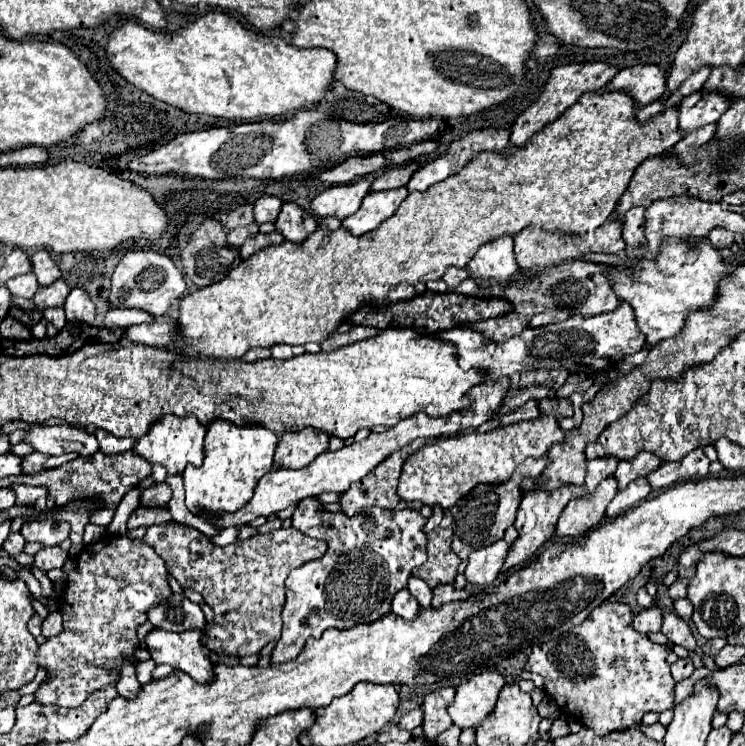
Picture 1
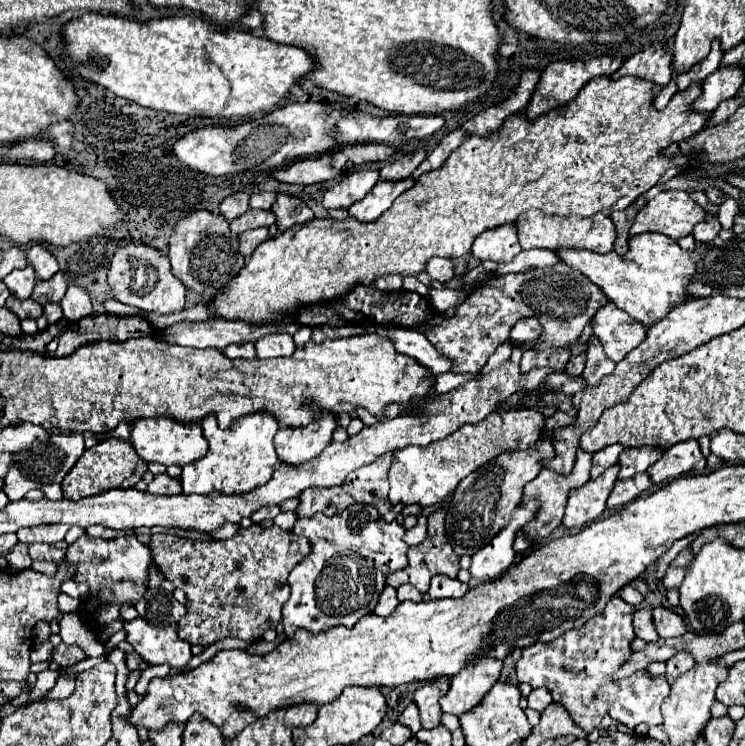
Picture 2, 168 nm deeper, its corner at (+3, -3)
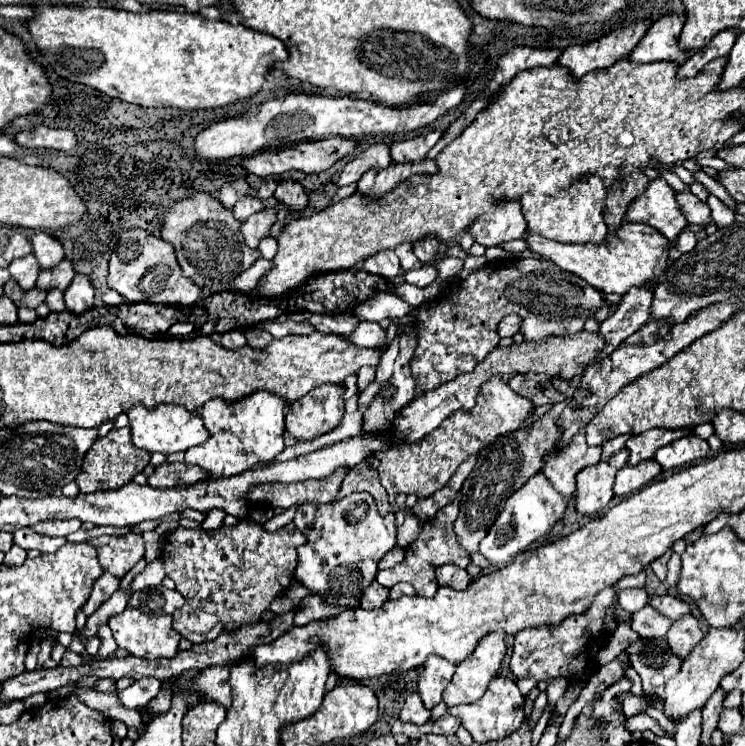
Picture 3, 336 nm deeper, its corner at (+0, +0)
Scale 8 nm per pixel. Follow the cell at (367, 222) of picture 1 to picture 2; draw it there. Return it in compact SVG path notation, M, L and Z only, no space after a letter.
M408 177L404 181L378 181L372 191L368 191L368 195L364 199L360 199L358 203L352 203L348 207L348 213L350 217L362 221L362 223L368 223L368 221L374 221L378 219L386 209L392 207L394 199L404 193L406 189L410 189L412 185L416 183L416 179Z

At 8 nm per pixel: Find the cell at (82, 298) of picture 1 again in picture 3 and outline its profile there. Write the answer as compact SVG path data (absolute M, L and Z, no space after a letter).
M77 274L71 282L71 286L65 290L67 310L73 314L79 314L79 312L85 312L87 308L91 308L93 302L95 302L95 290L93 290L89 278L83 274Z

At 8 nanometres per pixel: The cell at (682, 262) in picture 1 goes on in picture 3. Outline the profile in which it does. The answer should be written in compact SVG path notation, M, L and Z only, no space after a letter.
M623 222L619 232L609 234L605 244L559 244L543 236L525 236L529 248L549 260L559 268L573 272L575 276L587 280L603 294L627 294L631 286L637 288L655 288L659 278L669 268L669 244L663 242L663 236L647 224Z

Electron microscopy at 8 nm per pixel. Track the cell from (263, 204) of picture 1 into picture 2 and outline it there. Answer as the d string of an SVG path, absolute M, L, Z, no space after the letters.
M262 191L262 193L254 193L254 195L250 197L250 207L252 207L252 209L270 209L274 201L276 201L276 193Z

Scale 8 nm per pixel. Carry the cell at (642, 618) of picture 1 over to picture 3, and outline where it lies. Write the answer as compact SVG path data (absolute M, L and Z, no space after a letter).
M647 604L633 614L631 626L643 638L665 638L671 628L671 620L667 620L665 616L661 616L659 612L655 612L655 608Z

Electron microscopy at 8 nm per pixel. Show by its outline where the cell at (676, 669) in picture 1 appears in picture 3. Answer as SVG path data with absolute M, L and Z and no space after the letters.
M683 616L681 620L677 620L671 630L667 632L667 642L671 646L671 650L675 652L675 656L679 656L681 660L685 660L691 652L691 648L695 648L695 644L703 638L703 632L699 628L697 618Z

